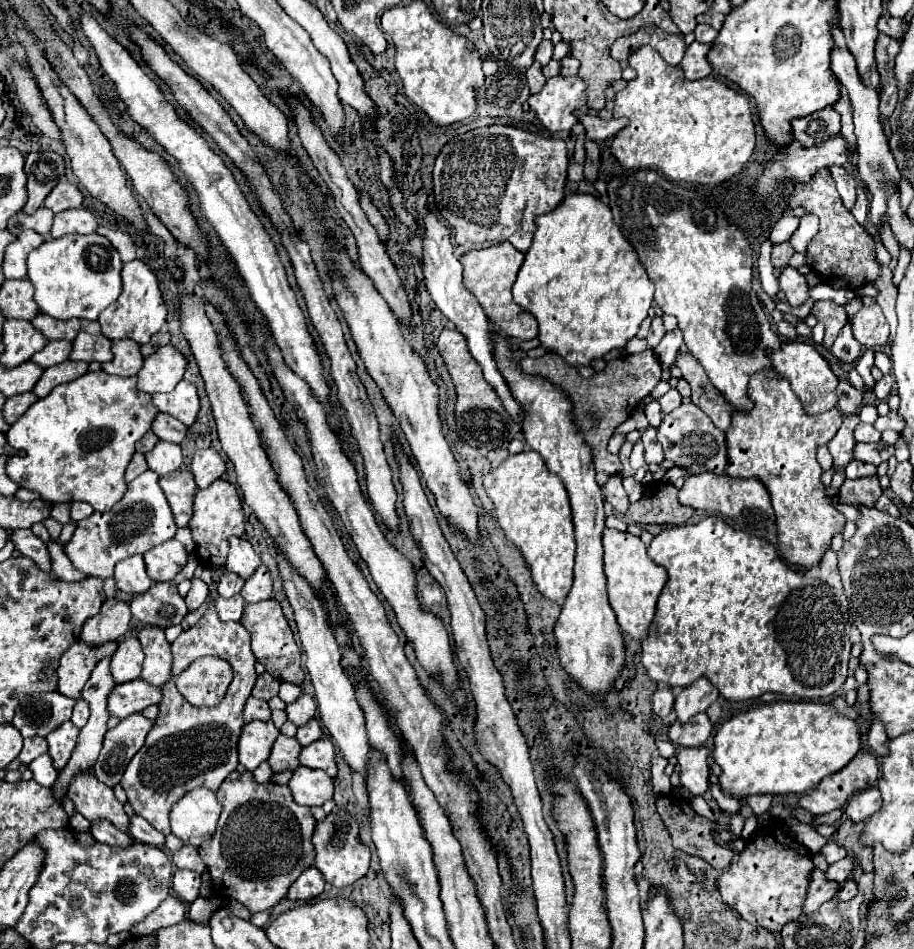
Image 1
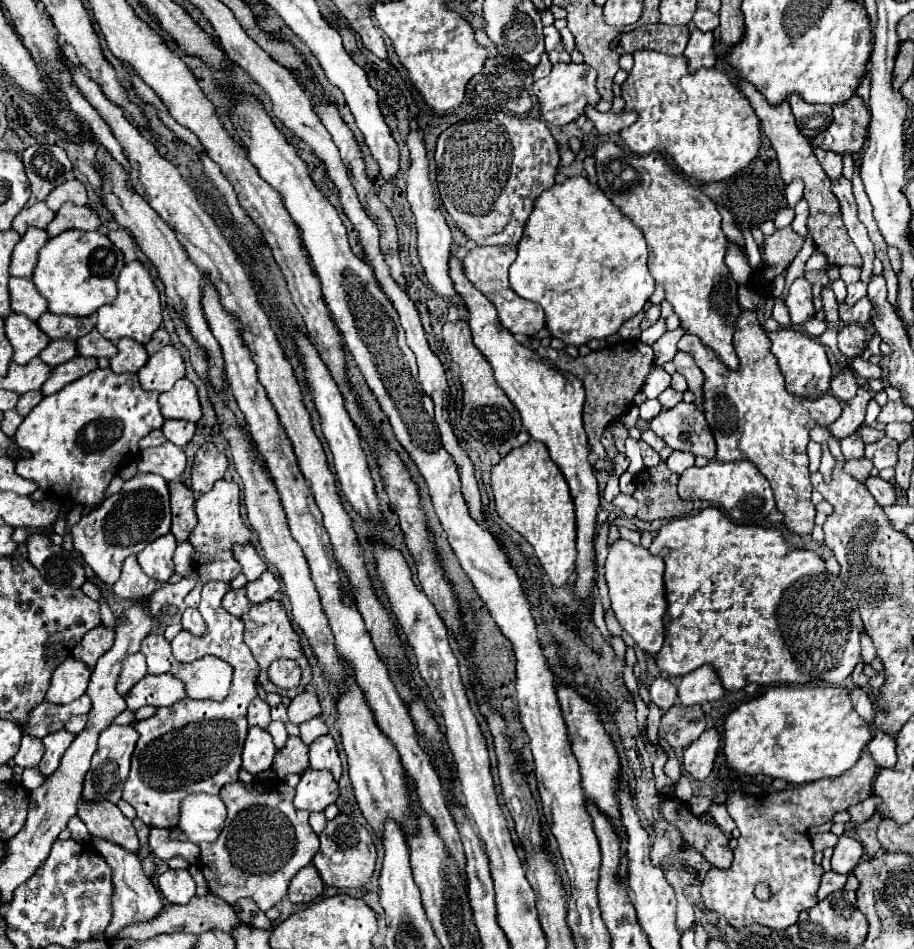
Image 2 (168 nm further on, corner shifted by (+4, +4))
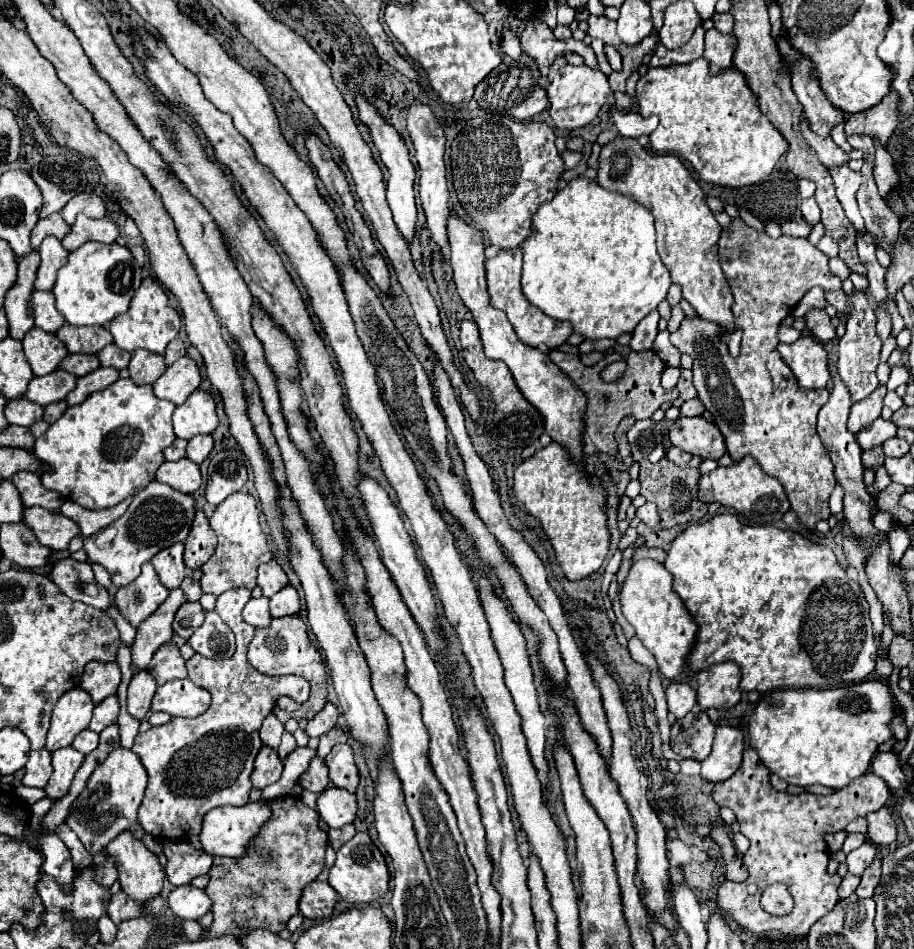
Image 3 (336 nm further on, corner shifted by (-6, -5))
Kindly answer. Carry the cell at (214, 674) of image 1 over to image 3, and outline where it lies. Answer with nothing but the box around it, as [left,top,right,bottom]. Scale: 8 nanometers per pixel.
[146,644,186,686]

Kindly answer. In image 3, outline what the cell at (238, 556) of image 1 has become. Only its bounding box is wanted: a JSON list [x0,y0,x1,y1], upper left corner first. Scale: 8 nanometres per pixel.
[258,560,288,598]

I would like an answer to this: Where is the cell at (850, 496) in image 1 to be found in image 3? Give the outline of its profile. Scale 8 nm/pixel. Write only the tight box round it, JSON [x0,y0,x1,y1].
[862,446,884,468]

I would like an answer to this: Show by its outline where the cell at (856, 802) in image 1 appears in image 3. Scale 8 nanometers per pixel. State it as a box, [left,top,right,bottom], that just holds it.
[868,806,896,844]

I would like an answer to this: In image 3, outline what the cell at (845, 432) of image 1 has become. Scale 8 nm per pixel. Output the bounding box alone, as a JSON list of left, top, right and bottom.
[848,386,888,434]

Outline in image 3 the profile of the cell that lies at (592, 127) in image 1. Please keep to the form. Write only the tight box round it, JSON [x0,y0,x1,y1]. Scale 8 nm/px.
[612,112,658,138]

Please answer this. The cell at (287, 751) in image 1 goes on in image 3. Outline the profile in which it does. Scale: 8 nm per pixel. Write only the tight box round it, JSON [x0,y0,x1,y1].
[300,758,330,794]

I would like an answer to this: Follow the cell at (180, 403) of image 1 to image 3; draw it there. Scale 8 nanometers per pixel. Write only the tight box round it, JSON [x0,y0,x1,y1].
[172,390,218,440]

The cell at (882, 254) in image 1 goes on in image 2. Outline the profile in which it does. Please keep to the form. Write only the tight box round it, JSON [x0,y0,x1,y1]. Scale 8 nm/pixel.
[856,75,870,109]

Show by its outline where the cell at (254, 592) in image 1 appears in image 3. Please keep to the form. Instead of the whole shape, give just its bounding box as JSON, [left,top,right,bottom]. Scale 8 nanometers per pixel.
[270,586,300,618]

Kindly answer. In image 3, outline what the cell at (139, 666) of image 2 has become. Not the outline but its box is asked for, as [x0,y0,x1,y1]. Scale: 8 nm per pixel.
[128,670,156,720]

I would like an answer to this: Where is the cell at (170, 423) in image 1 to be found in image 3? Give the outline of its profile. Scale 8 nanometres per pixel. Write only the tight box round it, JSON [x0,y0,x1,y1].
[186,436,214,464]

